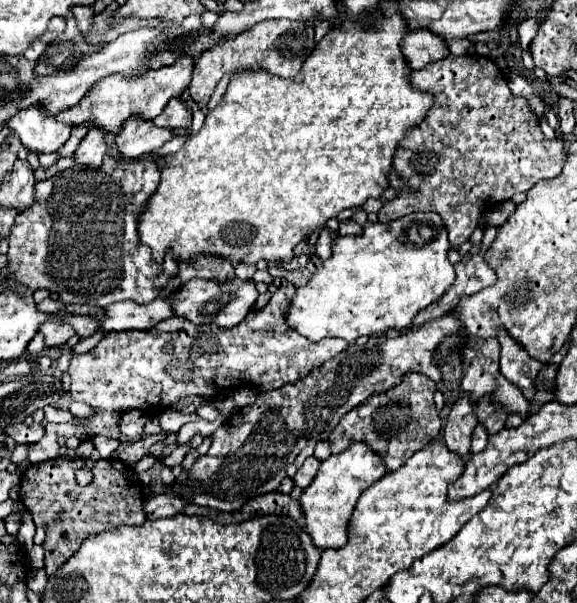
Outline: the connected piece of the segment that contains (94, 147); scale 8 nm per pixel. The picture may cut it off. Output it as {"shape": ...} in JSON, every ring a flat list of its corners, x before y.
{"shape":[[89,129,89,133,85,135,85,139,81,141,81,145,75,151,75,163,77,165,89,165,95,167,101,165,103,155,107,151,107,141,105,141,107,133,103,129]]}

